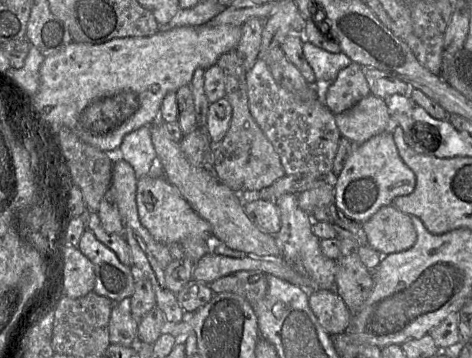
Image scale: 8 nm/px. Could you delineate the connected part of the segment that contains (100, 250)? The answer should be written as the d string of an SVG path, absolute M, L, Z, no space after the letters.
M85 229L77 248L93 264L95 286L93 291L114 303L127 302L133 294L137 273L123 264L116 254L101 243L89 229Z

